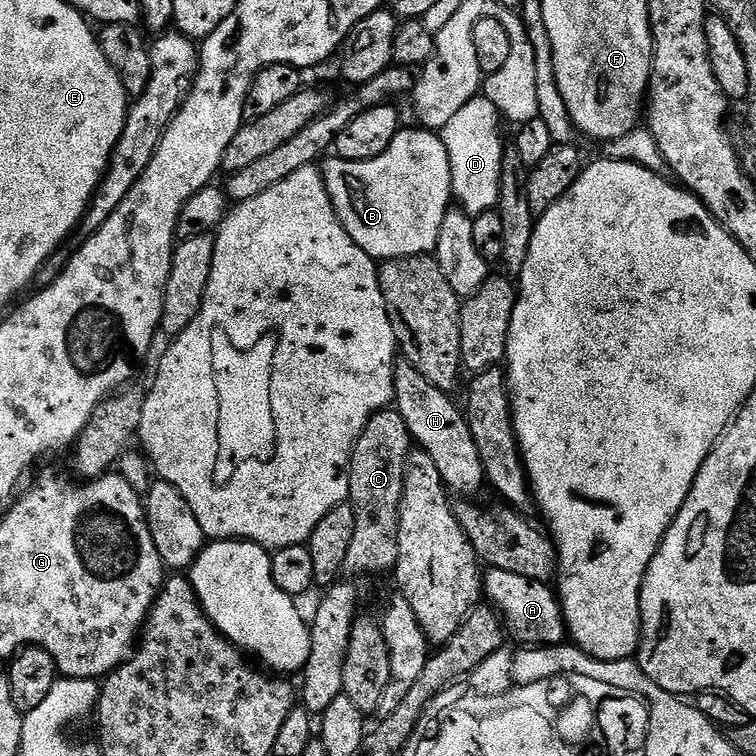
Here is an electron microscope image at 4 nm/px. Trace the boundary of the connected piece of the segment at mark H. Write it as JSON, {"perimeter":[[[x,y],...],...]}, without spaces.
{"perimeter":[[[407,362],[397,363],[394,370],[394,394],[392,395],[395,411],[406,422],[408,432],[418,445],[419,451],[430,454],[438,474],[442,474],[445,488],[453,493],[461,492],[461,497],[472,498],[476,491],[485,487],[486,481],[482,470],[482,458],[478,458],[478,446],[474,446],[474,434],[470,434],[468,417],[452,401],[449,393],[438,390],[438,386],[426,382],[418,370]]]}

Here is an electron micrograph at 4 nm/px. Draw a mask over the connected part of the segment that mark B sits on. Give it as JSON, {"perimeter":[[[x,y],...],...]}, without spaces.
{"perimeter":[[[422,126],[402,128],[378,158],[354,162],[337,156],[327,157],[320,166],[331,204],[343,228],[360,249],[377,262],[402,257],[429,255],[435,251],[442,221],[452,206],[453,180],[450,178],[449,155],[443,137]]]}

